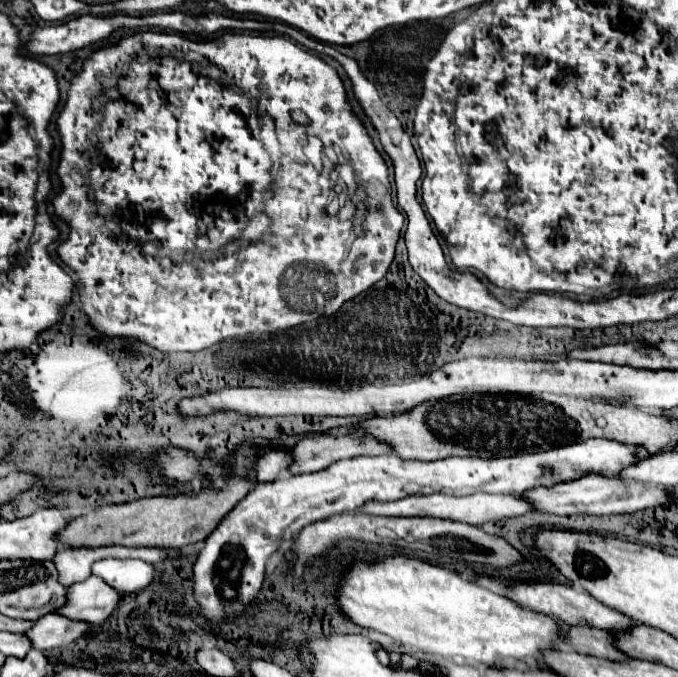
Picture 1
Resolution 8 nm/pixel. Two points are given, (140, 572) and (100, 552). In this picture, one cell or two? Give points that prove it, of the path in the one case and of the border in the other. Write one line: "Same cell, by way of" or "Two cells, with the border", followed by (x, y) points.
Two cells, with the border (91, 575), (92, 565), (96, 561), (101, 561), (102, 559), (141, 559), (142, 561), (153, 564)

